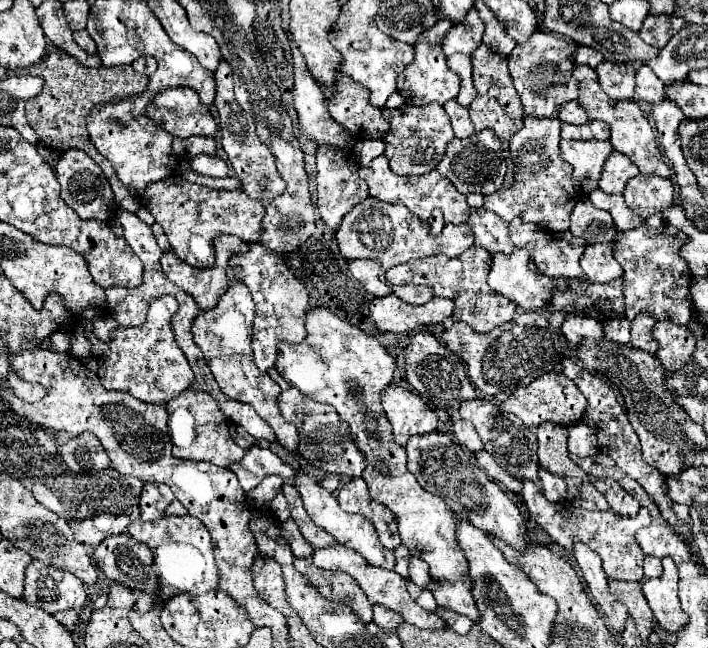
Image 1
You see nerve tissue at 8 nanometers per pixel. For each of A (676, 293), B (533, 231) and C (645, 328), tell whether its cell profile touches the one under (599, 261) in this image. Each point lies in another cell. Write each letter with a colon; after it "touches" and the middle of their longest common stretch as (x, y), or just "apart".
A: touches (617, 260)
B: touches (579, 263)
C: apart

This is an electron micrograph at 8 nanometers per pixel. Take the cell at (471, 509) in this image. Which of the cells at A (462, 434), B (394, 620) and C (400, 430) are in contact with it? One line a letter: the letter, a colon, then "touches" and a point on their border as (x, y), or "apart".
A: touches (461, 444)
B: apart
C: touches (417, 434)

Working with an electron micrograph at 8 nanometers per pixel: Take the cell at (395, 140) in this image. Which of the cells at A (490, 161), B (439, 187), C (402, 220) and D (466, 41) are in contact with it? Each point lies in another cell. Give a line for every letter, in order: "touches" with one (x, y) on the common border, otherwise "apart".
A: touches (444, 152)
B: touches (403, 175)
C: apart
D: apart

